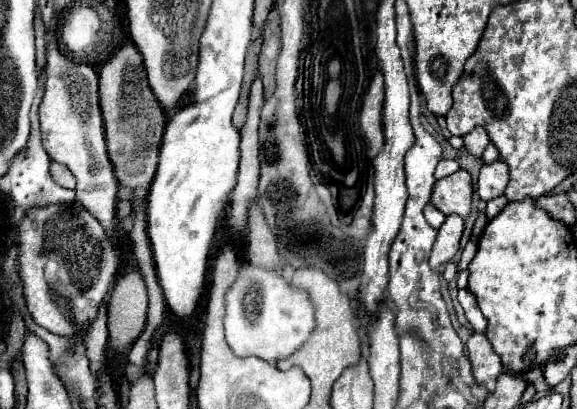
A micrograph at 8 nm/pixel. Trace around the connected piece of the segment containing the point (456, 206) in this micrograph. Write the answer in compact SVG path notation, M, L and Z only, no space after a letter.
M458 170L446 178L440 178L436 182L436 188L432 192L432 204L448 214L458 214L466 218L470 214L470 202L472 202L472 182L470 174L466 170Z

